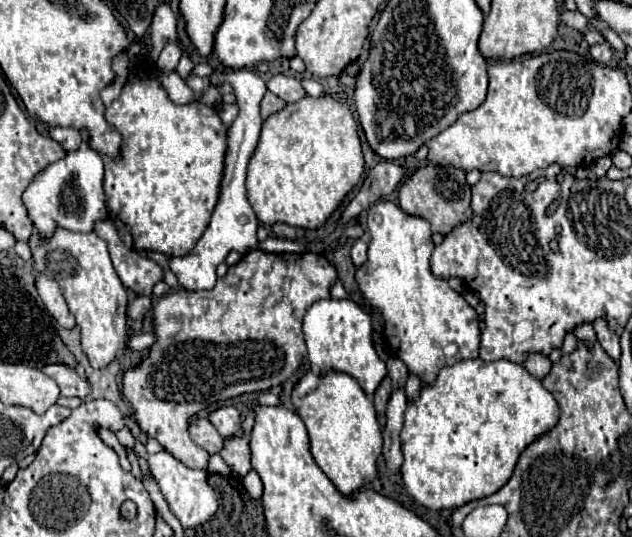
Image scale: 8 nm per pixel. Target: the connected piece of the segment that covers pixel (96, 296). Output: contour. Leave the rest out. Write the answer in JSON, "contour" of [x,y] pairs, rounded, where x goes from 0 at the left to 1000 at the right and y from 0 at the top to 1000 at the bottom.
{"contour":[[[90,423],[84,441],[62,441],[62,430],[52,430],[46,441],[46,464],[52,471],[49,497],[55,512],[81,516],[100,538],[100,553],[109,568],[109,579],[119,587],[122,605],[128,609],[128,642],[141,676],[157,687],[182,669],[182,657],[198,646],[204,605],[201,605],[201,542],[185,516],[169,456],[153,434],[119,434],[100,423]]]}

